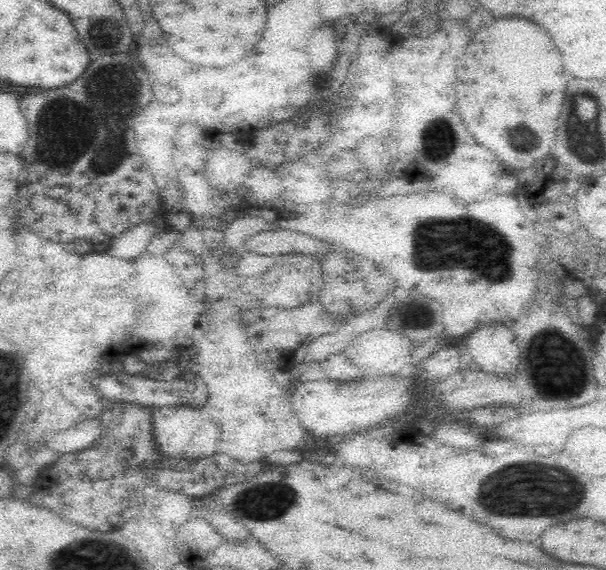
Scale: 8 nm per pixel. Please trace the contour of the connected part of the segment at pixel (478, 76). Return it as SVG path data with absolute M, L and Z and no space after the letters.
M500 18L494 24L478 30L470 44L465 46L465 54L456 67L456 96L458 112L466 128L474 138L488 146L496 156L522 176L541 158L551 155L549 151L556 140L556 129L563 104L566 102L566 80L562 74L562 56L552 40L552 36L538 24L524 18Z

